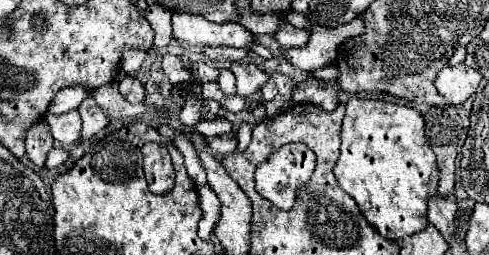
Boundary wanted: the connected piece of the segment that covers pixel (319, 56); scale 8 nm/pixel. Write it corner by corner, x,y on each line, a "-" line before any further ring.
309,19
309,22
312,28
310,41
304,47
298,47
298,49
294,49
294,47
282,49
282,57
290,65
294,65
302,71
314,71
314,69
332,65
336,61
336,47
346,37
358,35
364,29
364,23
360,25
358,19
354,19
346,25
340,25
336,29
322,29
311,19

